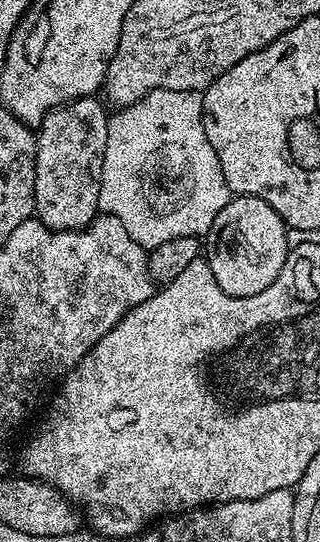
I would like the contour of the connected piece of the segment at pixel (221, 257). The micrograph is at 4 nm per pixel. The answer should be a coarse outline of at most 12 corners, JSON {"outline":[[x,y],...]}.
{"outline":[[232,196],[205,259],[225,295],[265,291],[289,256],[265,199]]}

